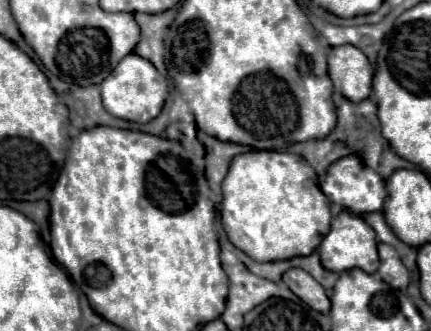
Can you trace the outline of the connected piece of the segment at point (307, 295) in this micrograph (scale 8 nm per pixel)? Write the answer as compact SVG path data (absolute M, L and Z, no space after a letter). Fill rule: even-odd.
M288 269L282 277L282 281L290 287L292 293L296 293L306 305L320 313L330 311L330 299L324 291L324 287L304 269Z

